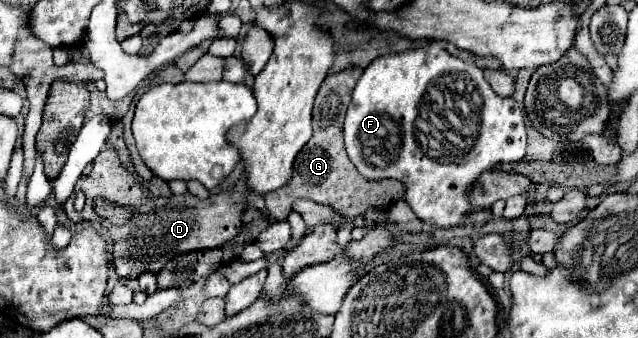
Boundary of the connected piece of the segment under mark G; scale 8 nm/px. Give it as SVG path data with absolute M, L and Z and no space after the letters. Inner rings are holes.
M347 68L339 74L327 76L317 92L315 106L313 106L313 138L303 146L303 150L297 154L293 164L293 176L287 186L269 192L265 196L265 204L269 210L269 216L273 220L287 220L291 206L297 198L307 198L319 204L327 204L339 214L347 216L349 220L355 220L357 216L363 216L369 208L389 208L397 200L403 198L405 188L397 180L379 180L371 182L361 178L357 168L347 158L345 146L343 146L343 118L345 110L351 102L351 92L363 74L361 68Z

